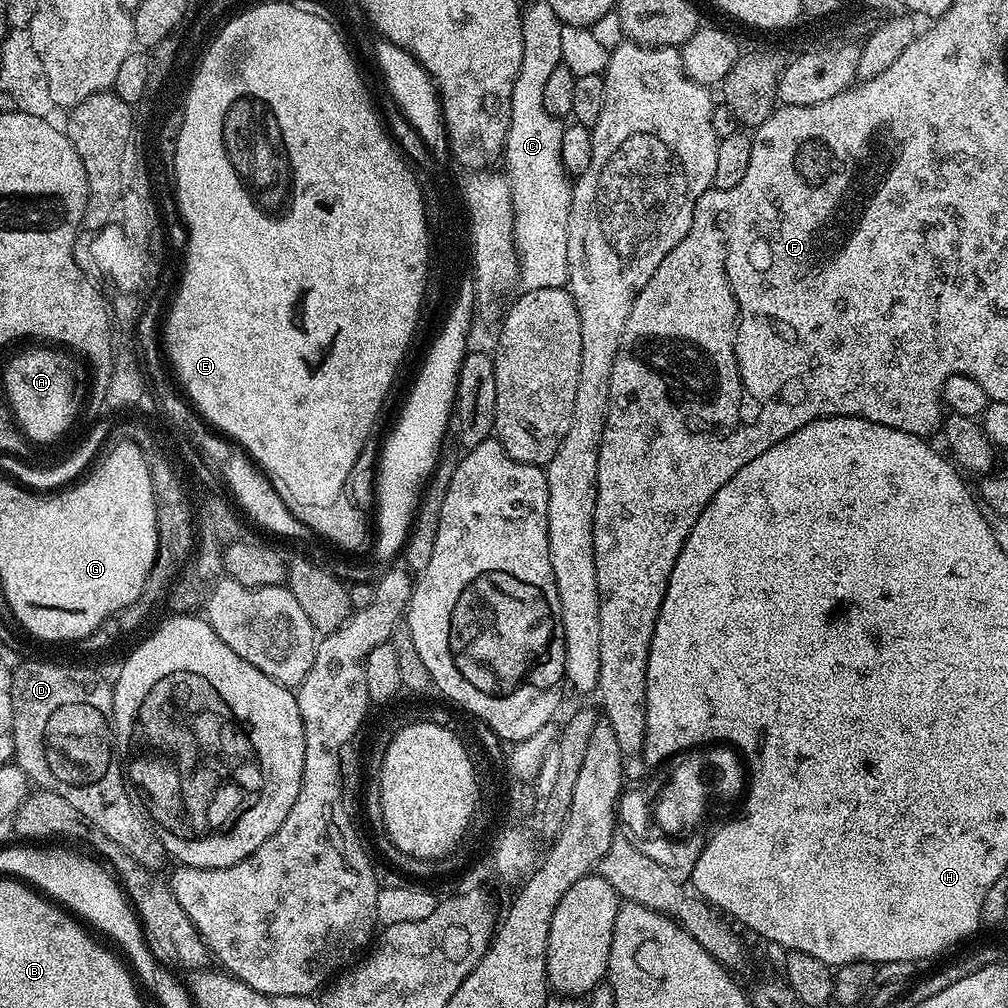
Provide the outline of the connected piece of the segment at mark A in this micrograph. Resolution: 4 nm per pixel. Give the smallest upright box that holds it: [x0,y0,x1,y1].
[4,346,82,444]

